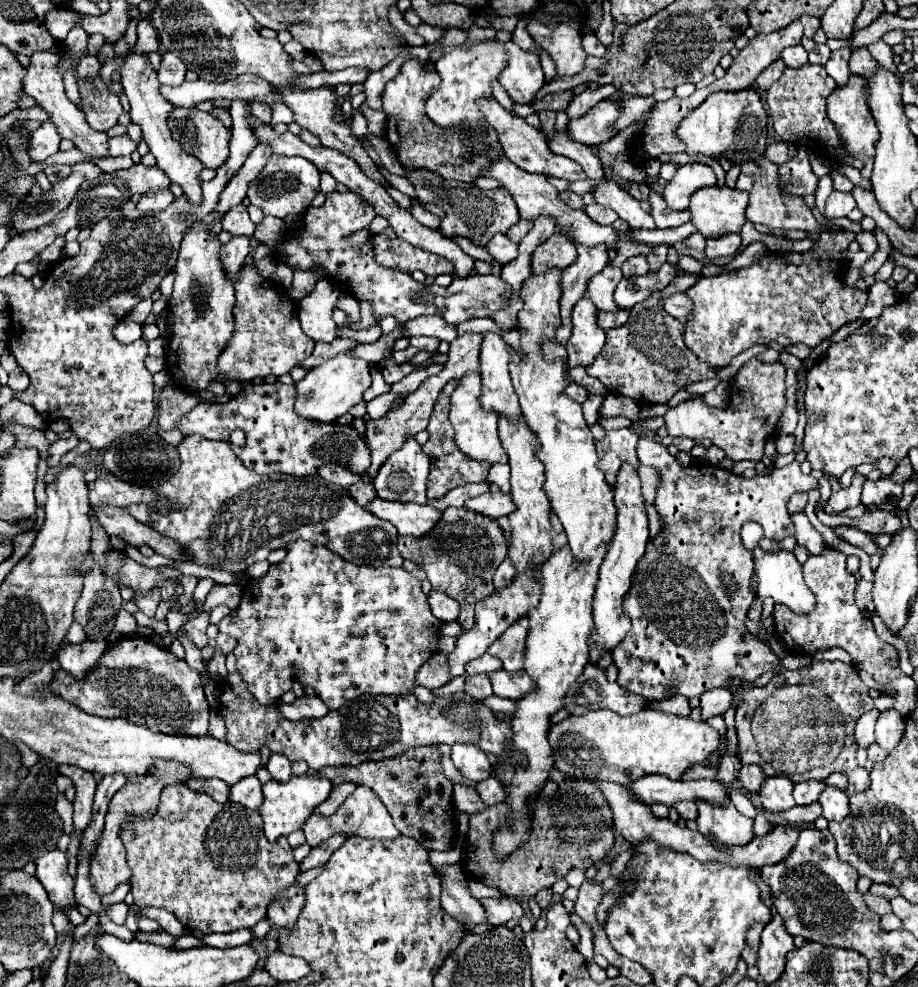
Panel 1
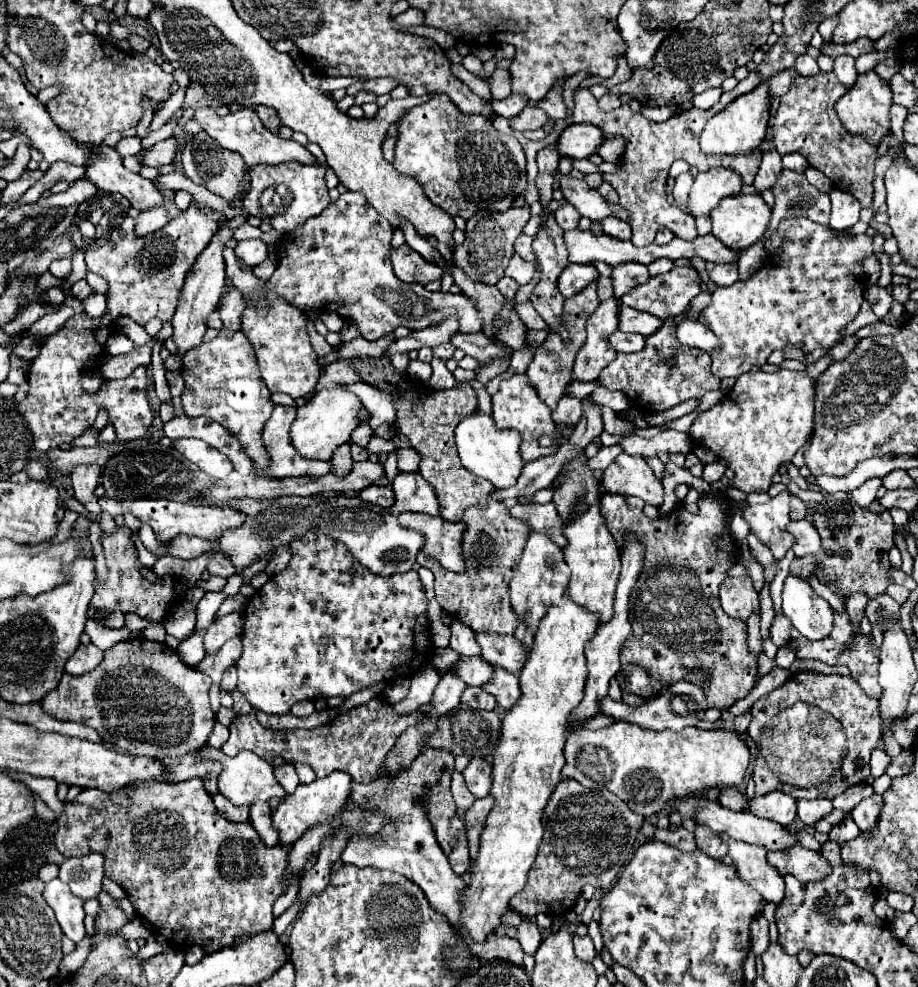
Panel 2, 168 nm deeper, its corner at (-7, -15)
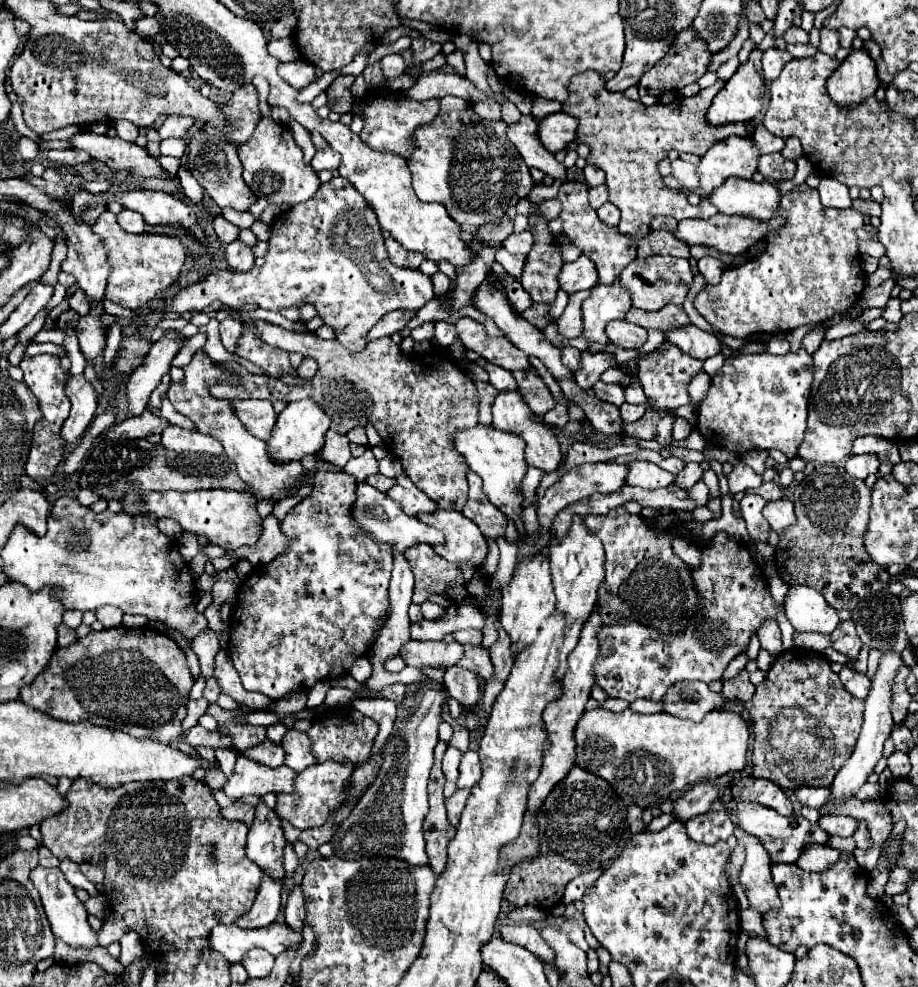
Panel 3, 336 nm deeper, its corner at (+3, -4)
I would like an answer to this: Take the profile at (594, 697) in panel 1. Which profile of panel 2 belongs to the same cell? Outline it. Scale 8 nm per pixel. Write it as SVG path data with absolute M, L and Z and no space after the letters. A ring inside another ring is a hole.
M680 681L668 689L662 691L662 695L650 699L650 701L644 701L642 705L626 705L622 701L614 701L610 697L604 697L602 703L600 703L600 713L608 715L608 717L614 717L616 721L626 721L626 723L636 723L638 727L642 729L650 729L650 731L664 731L664 729L672 729L672 731L682 731L684 727L690 727L690 725L696 725L704 711L706 711L706 697L704 697L704 691L694 685L694 683L688 683L688 681Z

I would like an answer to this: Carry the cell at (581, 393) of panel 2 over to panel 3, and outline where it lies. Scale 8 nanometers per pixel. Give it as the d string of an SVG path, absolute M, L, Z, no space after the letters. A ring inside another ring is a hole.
M610 368L610 370L606 370L606 372L600 376L600 380L612 382L612 384L620 384L620 386L624 386L624 388L630 384L630 376L624 374L620 368Z

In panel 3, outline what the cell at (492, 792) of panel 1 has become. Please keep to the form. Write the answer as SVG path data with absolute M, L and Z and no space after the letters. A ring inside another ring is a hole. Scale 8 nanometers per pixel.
M456 790L456 792L446 800L446 810L448 810L448 822L450 822L450 824L454 824L454 826L458 824L468 794L470 794L470 790Z

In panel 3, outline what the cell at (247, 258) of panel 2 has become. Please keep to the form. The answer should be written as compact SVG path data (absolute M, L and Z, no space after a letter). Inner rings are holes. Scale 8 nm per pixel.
M234 240L226 246L226 260L228 268L234 272L248 272L254 268L254 254L248 246L244 246L240 240Z

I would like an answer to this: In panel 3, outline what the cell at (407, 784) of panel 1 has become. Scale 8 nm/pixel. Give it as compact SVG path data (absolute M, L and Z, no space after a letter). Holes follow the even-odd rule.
M438 742L434 750L434 766L430 772L430 782L428 782L430 812L424 822L426 852L428 852L428 860L436 876L440 876L446 868L446 846L456 834L456 828L446 820L446 808L444 808L444 796L442 796L444 774L440 770L440 762L442 762L442 754L446 748L448 744Z

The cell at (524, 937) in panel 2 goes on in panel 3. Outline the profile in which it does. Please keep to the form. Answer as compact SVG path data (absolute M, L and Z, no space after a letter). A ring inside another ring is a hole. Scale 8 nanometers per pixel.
M500 926L500 936L508 942L520 944L522 948L534 952L542 962L554 966L554 952L552 948L544 942L540 932L534 926Z

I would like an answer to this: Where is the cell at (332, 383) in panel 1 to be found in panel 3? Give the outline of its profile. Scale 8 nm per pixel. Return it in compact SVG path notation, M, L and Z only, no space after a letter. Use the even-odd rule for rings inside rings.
M300 400L300 402L290 402L282 414L278 414L278 420L272 428L272 436L266 442L266 452L268 458L274 464L288 464L294 460L302 460L304 456L316 454L324 446L324 434L330 428L330 416L312 400Z

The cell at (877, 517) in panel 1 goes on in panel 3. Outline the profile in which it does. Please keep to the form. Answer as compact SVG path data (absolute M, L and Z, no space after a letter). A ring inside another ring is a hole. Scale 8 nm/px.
M826 464L814 468L802 482L792 486L792 502L796 508L796 524L786 532L780 532L780 544L776 548L776 568L778 574L792 586L812 586L816 588L826 602L836 610L854 610L854 606L864 600L868 594L878 592L888 586L888 572L872 564L870 556L864 550L864 530L868 524L868 510L870 510L870 488L856 478L850 478L844 468Z

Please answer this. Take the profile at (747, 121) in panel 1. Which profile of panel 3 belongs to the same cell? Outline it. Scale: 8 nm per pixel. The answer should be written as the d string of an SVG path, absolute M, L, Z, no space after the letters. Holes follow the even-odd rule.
M752 50L746 64L740 64L734 76L724 84L708 108L710 124L748 122L762 108L764 78L762 78L762 52Z

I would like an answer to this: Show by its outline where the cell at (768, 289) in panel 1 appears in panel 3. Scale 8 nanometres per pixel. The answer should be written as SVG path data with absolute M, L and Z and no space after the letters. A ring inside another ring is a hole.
M800 184L782 196L776 214L786 216L788 222L782 230L768 236L766 252L746 264L726 268L722 282L718 286L704 286L694 300L694 308L706 318L706 322L726 336L748 338L752 334L778 334L810 322L828 322L834 314L856 306L864 290L862 268L858 262L858 236L854 234L854 230L864 224L858 210L824 208L820 204L818 190L810 188L808 184Z

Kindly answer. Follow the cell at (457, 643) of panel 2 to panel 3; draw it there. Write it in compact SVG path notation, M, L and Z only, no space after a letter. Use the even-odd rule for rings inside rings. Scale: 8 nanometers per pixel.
M468 628L468 630L458 630L454 634L454 640L460 644L482 644L482 632Z

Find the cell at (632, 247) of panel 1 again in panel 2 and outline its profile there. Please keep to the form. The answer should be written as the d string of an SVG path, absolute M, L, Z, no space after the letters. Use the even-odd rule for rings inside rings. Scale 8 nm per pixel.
M599 277L597 295L601 302L614 296L613 287L611 282L607 282L607 277Z

